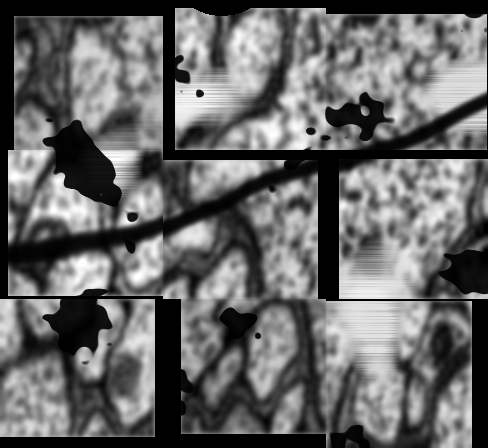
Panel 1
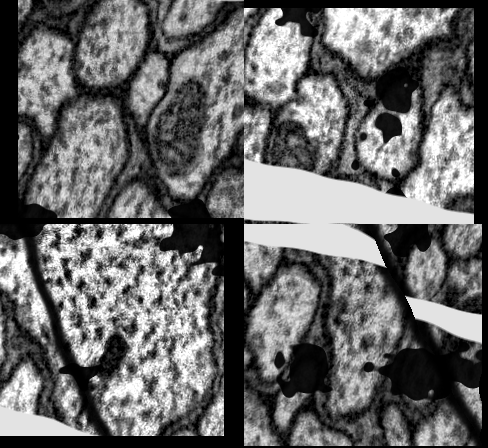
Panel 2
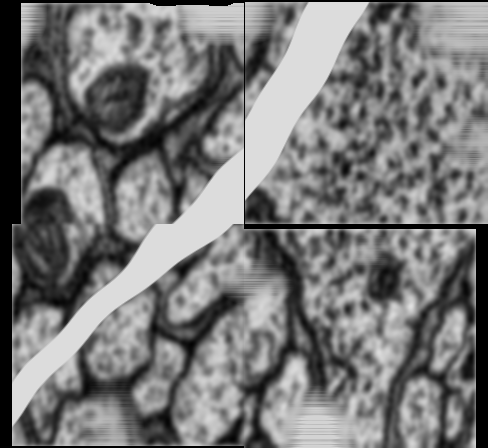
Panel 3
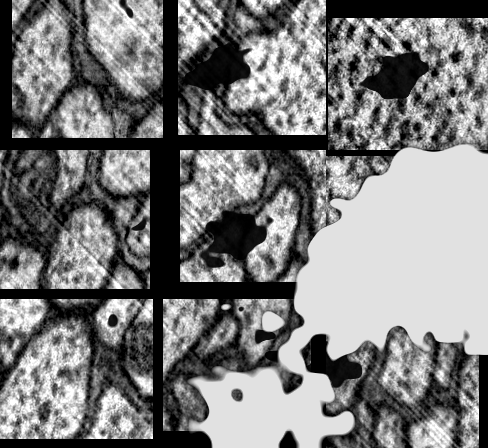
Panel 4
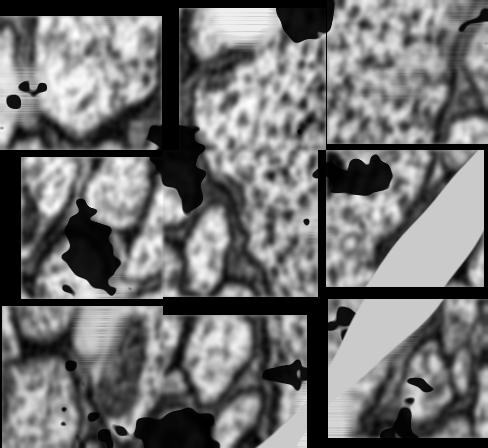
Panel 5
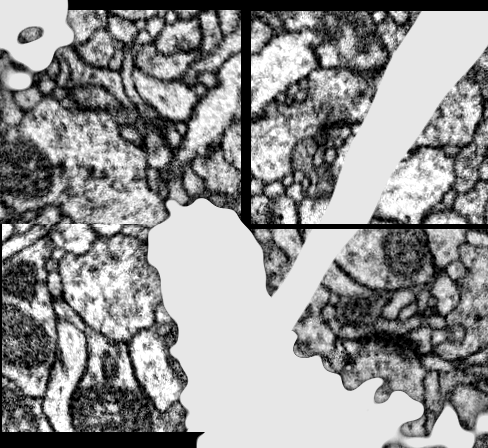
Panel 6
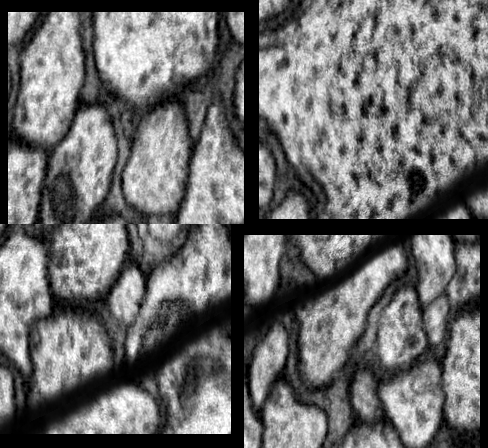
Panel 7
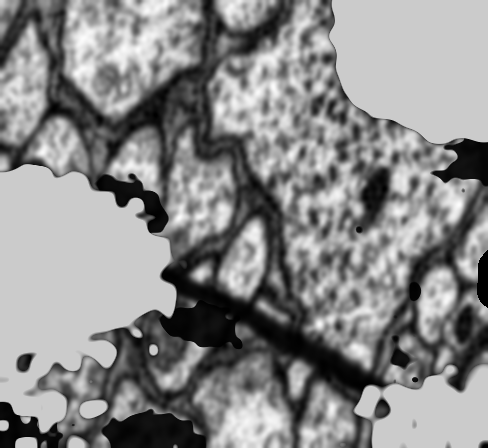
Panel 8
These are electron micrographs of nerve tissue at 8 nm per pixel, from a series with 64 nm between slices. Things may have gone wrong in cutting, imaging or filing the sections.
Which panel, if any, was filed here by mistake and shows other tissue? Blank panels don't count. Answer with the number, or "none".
6

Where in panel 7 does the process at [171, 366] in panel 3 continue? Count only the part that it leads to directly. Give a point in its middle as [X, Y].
[124, 302]

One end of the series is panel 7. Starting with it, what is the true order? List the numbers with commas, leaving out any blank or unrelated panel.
7, 5, 2, 8, 4, 1, 3

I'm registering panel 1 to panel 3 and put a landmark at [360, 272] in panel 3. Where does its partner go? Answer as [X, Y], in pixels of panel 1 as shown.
[346, 260]

